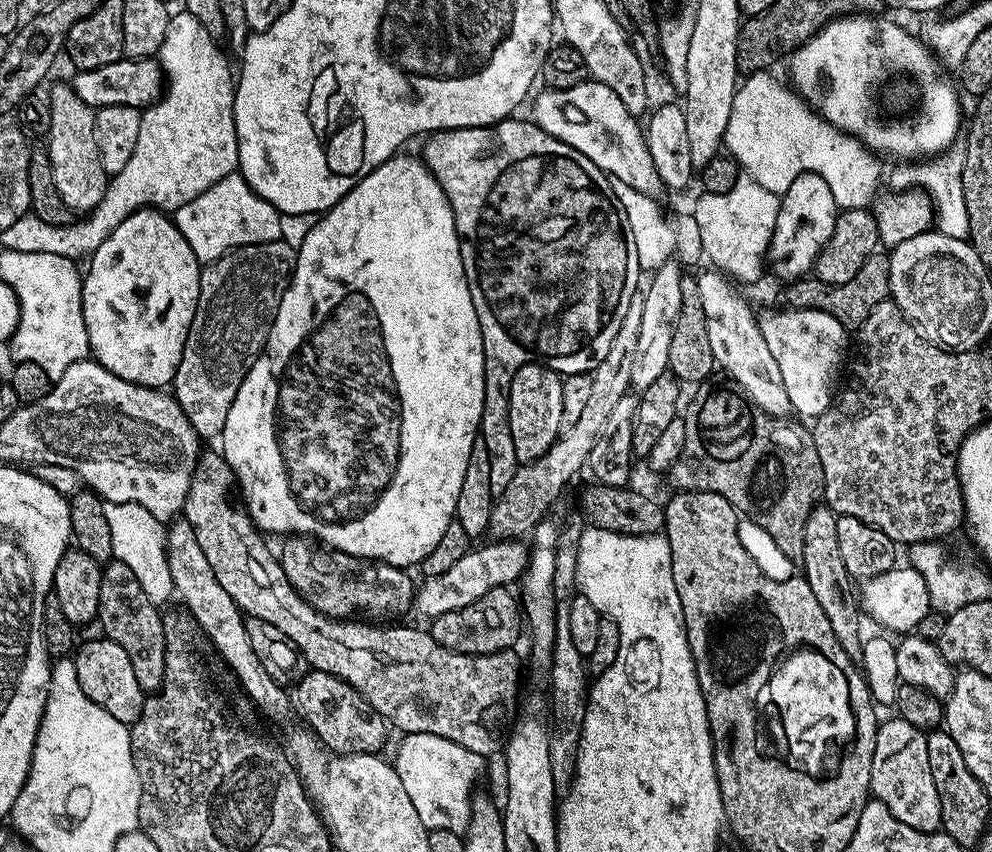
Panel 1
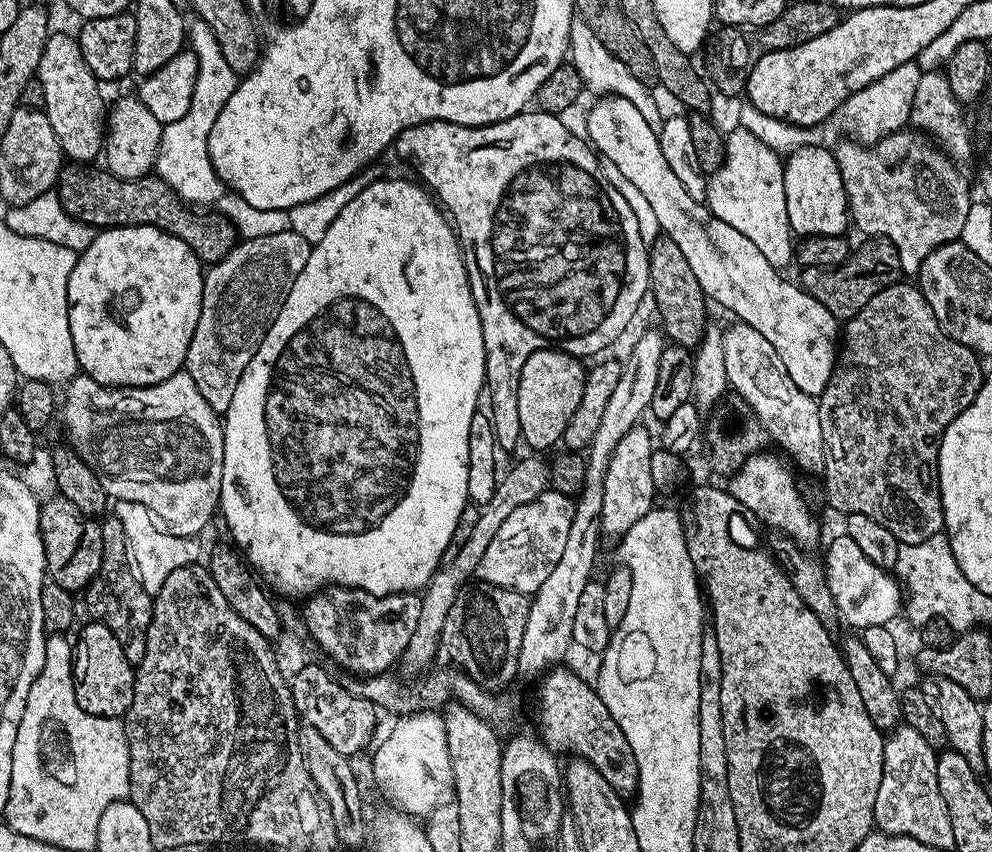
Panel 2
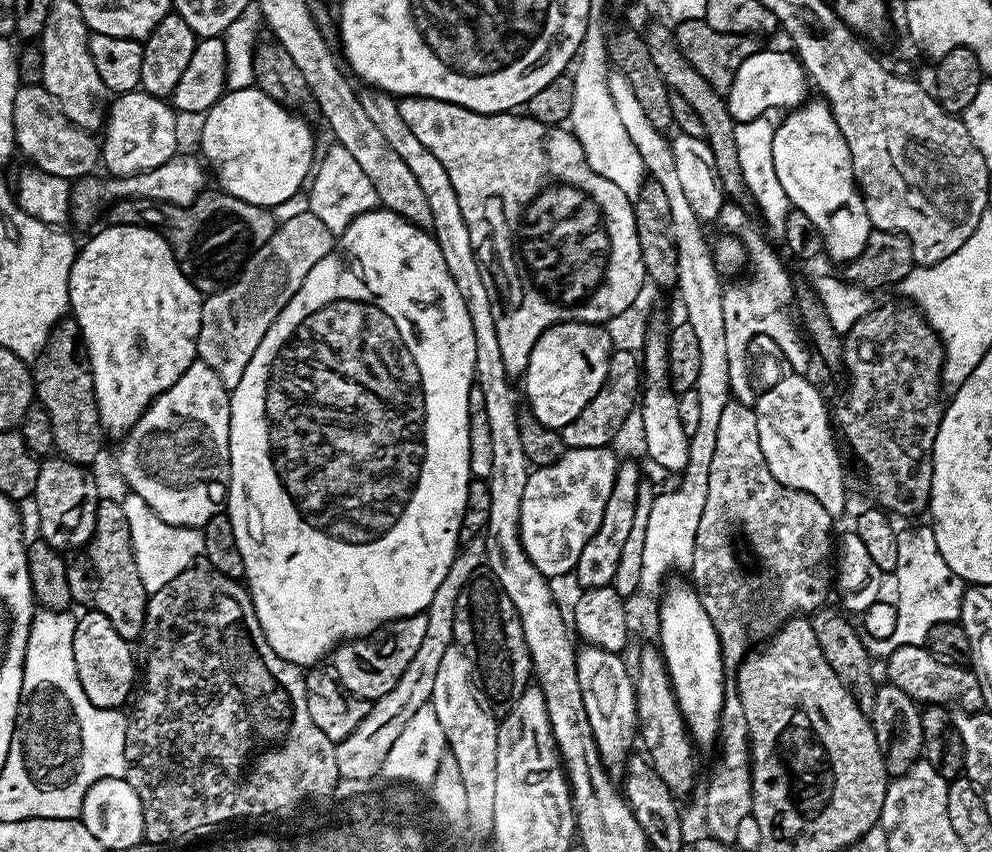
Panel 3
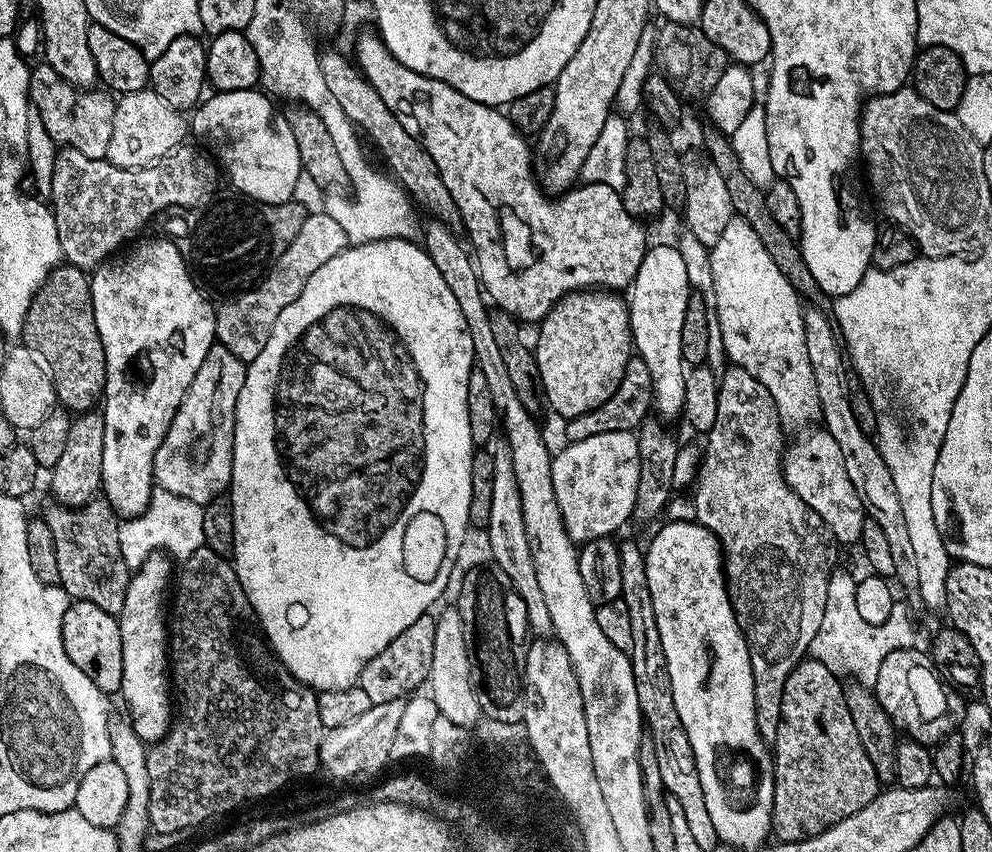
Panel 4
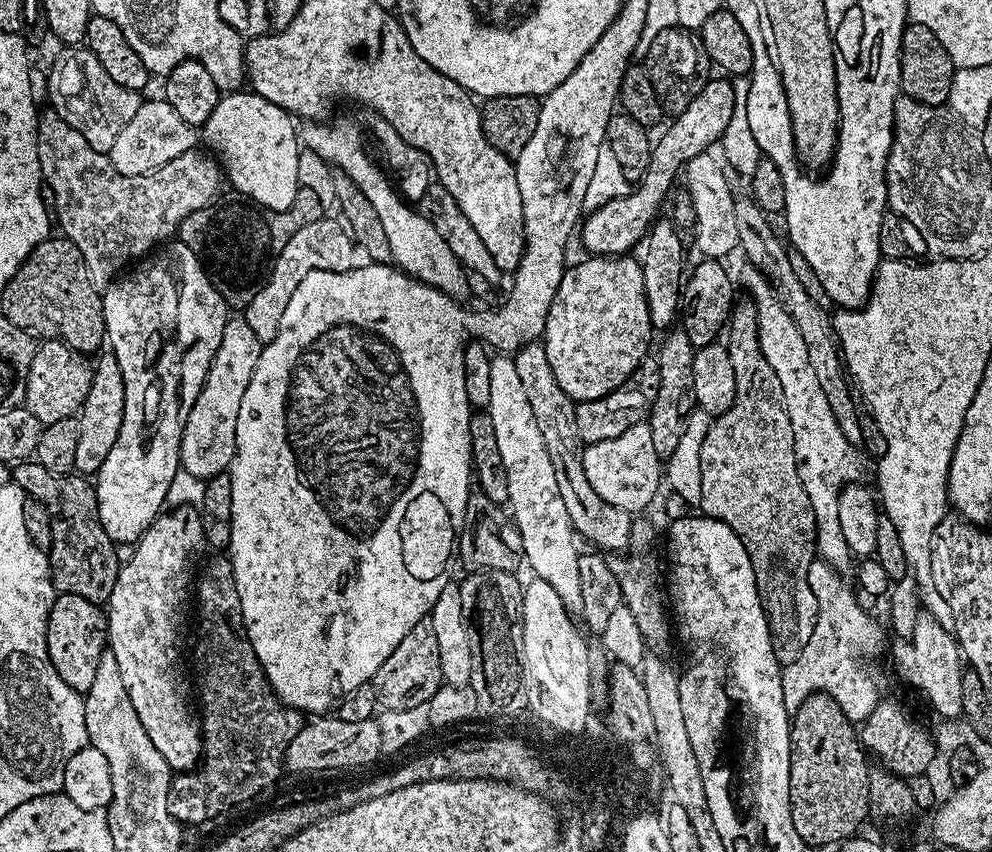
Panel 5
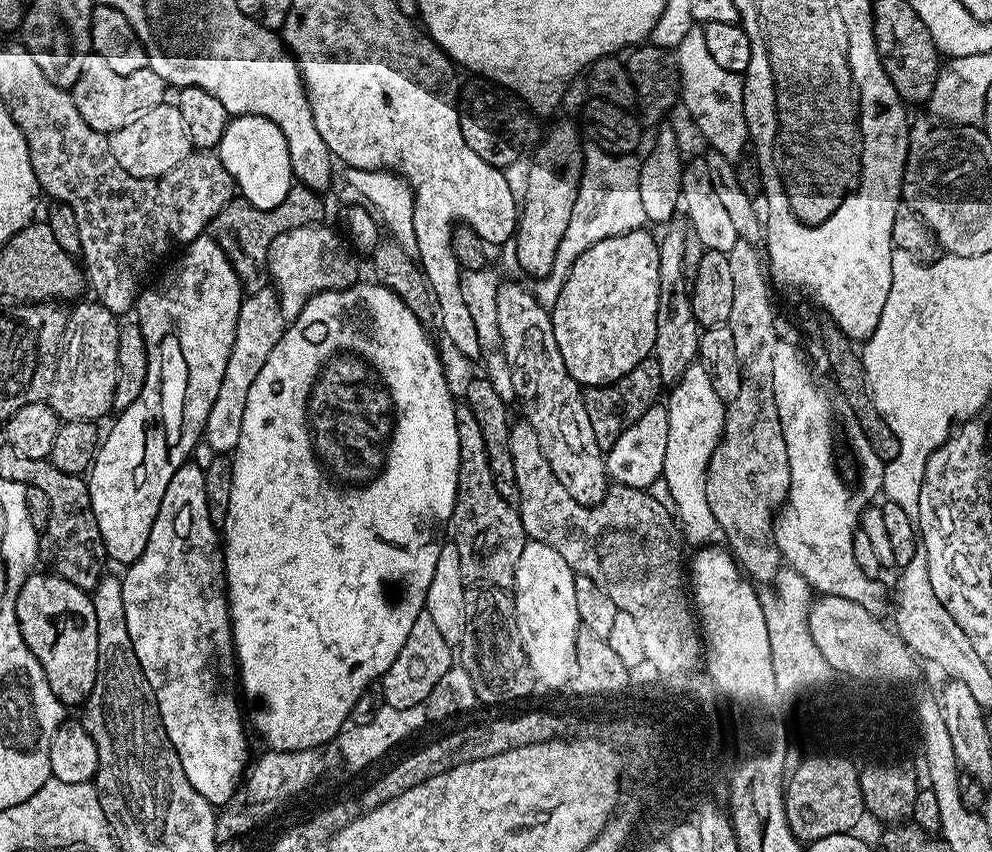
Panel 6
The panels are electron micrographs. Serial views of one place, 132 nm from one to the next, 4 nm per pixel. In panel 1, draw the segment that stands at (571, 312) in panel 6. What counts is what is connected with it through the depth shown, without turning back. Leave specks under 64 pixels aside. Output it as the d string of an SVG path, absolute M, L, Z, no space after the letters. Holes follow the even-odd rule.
M530 362L514 374L510 382L510 396L506 416L510 420L512 455L520 464L536 460L556 441L562 431L561 373L546 368L539 362Z

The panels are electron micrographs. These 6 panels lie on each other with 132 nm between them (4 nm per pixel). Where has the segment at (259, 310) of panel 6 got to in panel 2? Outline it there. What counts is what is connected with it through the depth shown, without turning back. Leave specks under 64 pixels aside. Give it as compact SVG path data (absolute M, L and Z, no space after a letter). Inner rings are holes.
M187 370L175 372L170 378L166 378L157 384L151 384L145 388L108 388L104 384L94 382L94 378L83 374L77 374L67 381L66 387L62 392L62 407L58 412L58 420L64 423L64 432L68 435L67 443L73 452L77 452L80 457L94 470L94 474L102 482L102 486L108 491L109 497L113 501L125 500L126 502L138 502L146 506L153 517L170 534L175 536L199 537L199 532L207 526L217 513L220 507L220 491L222 490L222 466L224 465L224 425L221 417L202 398L198 386L194 386L194 378L190 378Z

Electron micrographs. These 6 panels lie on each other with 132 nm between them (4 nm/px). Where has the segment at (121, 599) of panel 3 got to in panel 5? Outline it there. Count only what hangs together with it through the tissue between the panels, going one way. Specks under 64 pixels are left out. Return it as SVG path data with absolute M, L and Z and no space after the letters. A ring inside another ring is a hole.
M20 462L11 469L11 483L23 490L25 497L42 502L46 506L46 514L50 514L50 530L52 531L52 545L46 554L48 557L48 571L52 578L52 585L60 594L78 594L78 598L86 598L92 604L107 605L110 594L114 590L114 582L118 582L122 556L119 556L118 545L102 530L102 522L98 518L98 502L96 489L91 479L80 474L50 474L46 466L35 462Z

